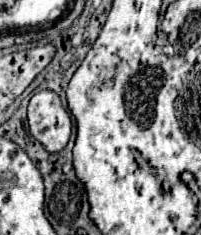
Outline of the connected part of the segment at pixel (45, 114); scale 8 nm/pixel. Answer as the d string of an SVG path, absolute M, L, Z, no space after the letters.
M40 90L30 98L28 126L30 136L40 142L48 152L60 152L68 144L72 120L62 108L58 94L50 90Z

